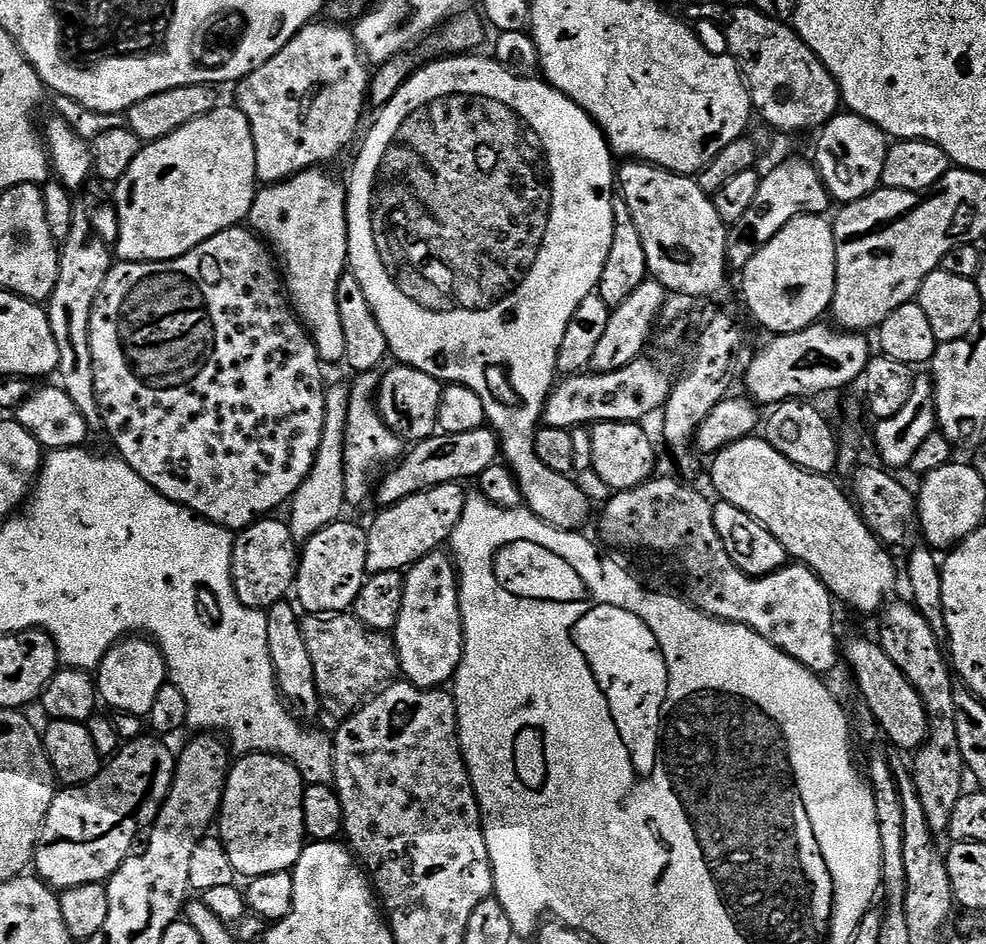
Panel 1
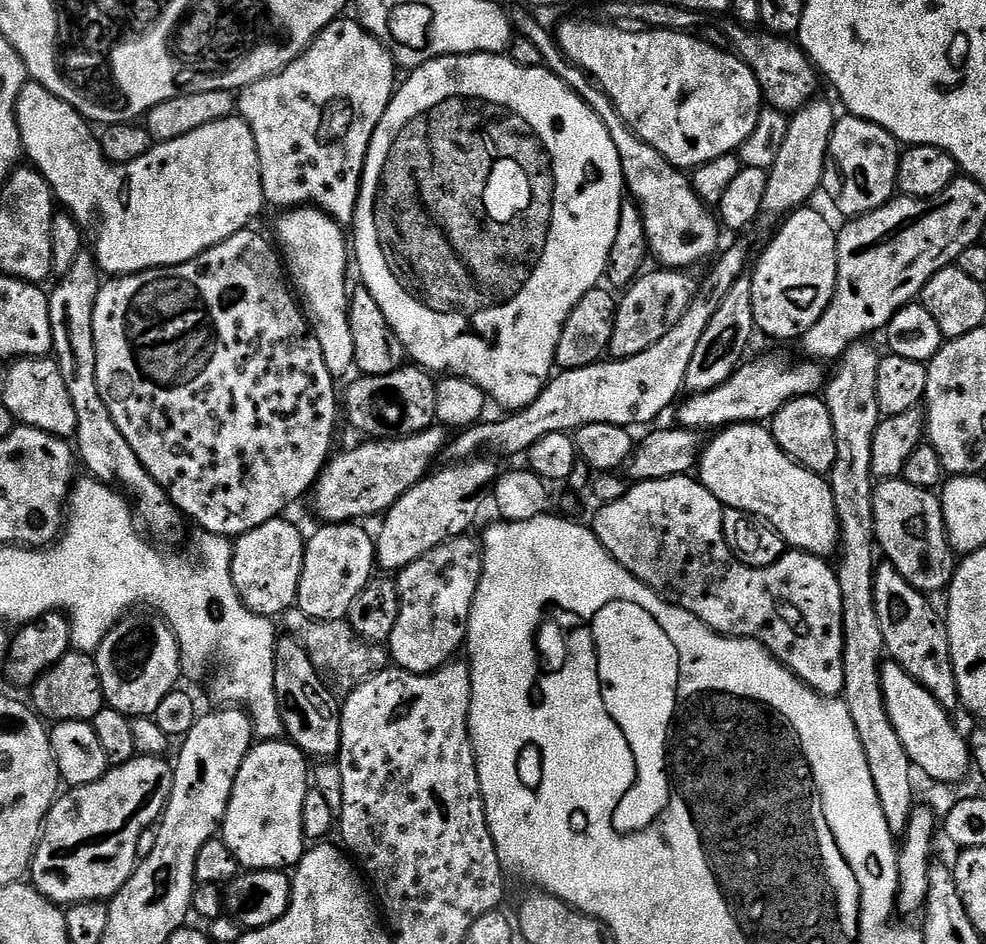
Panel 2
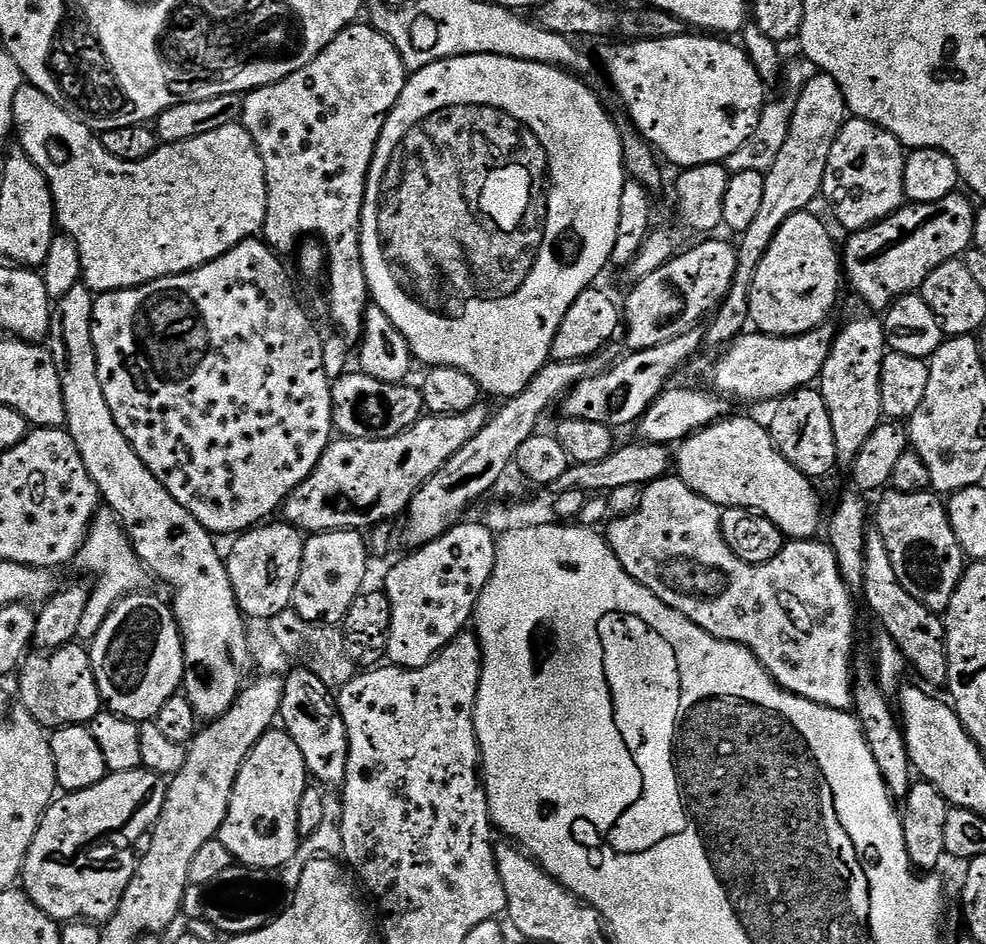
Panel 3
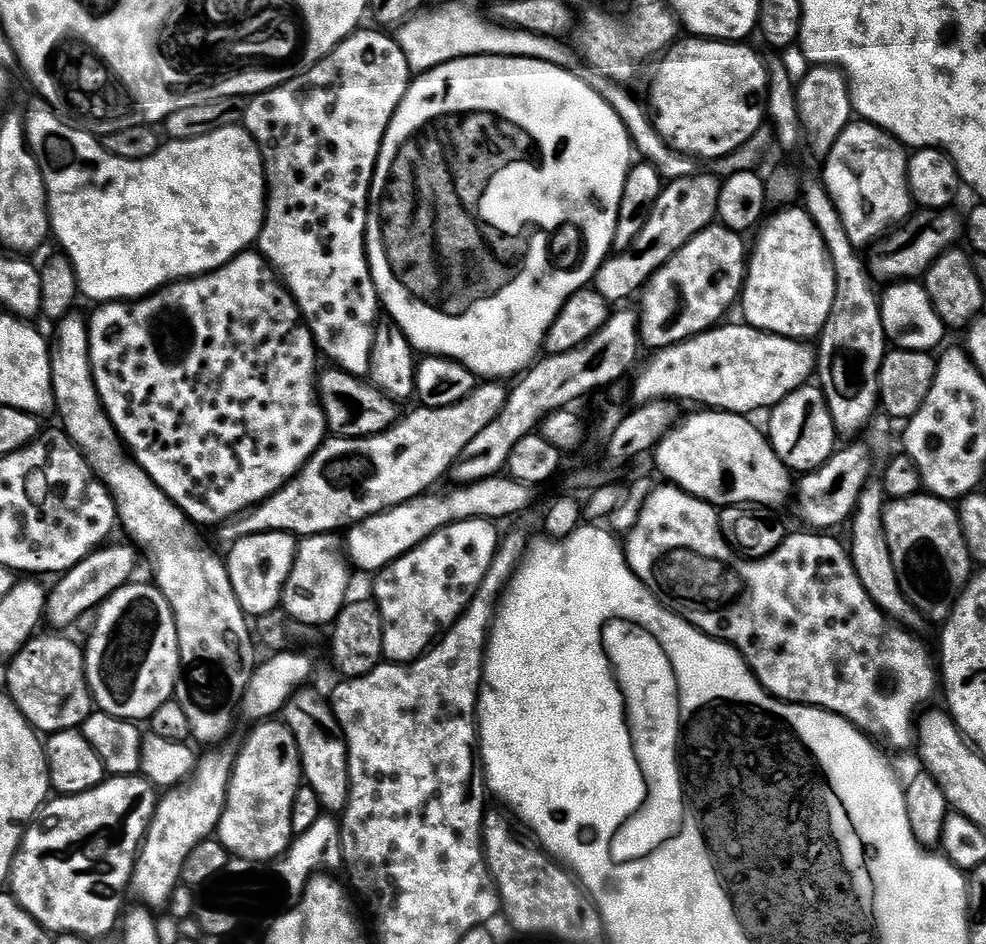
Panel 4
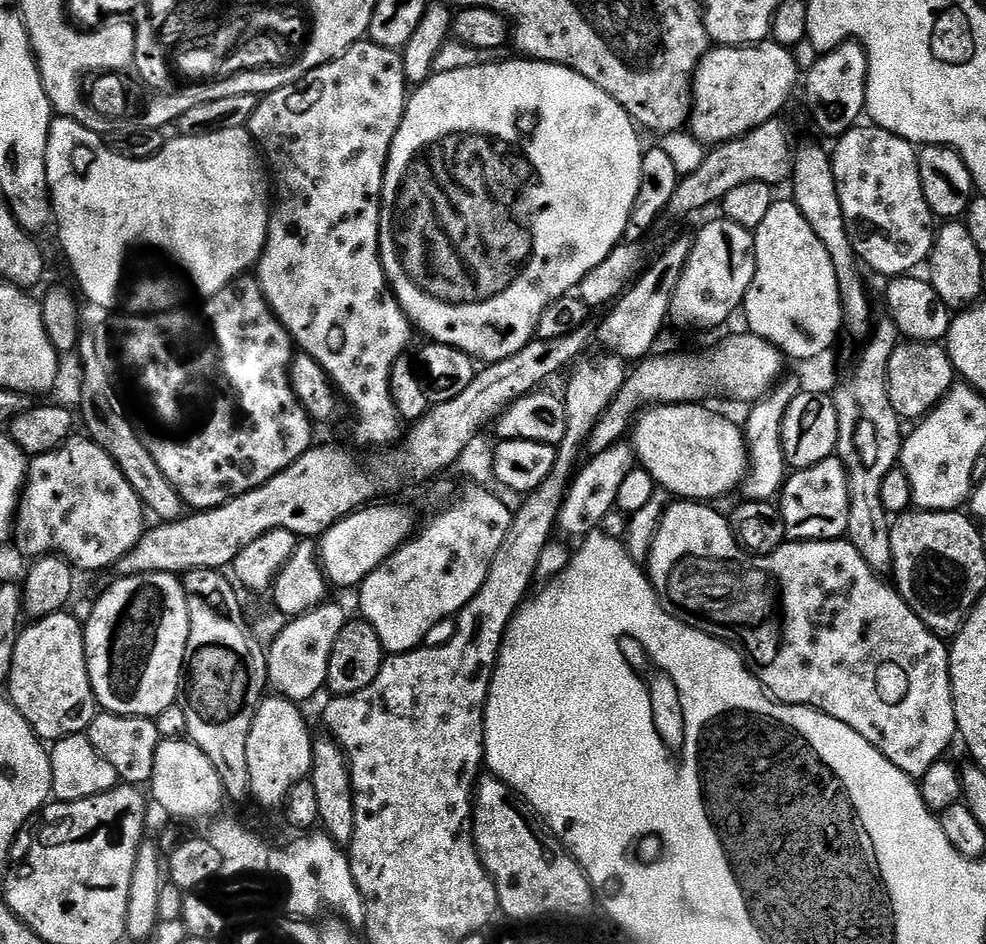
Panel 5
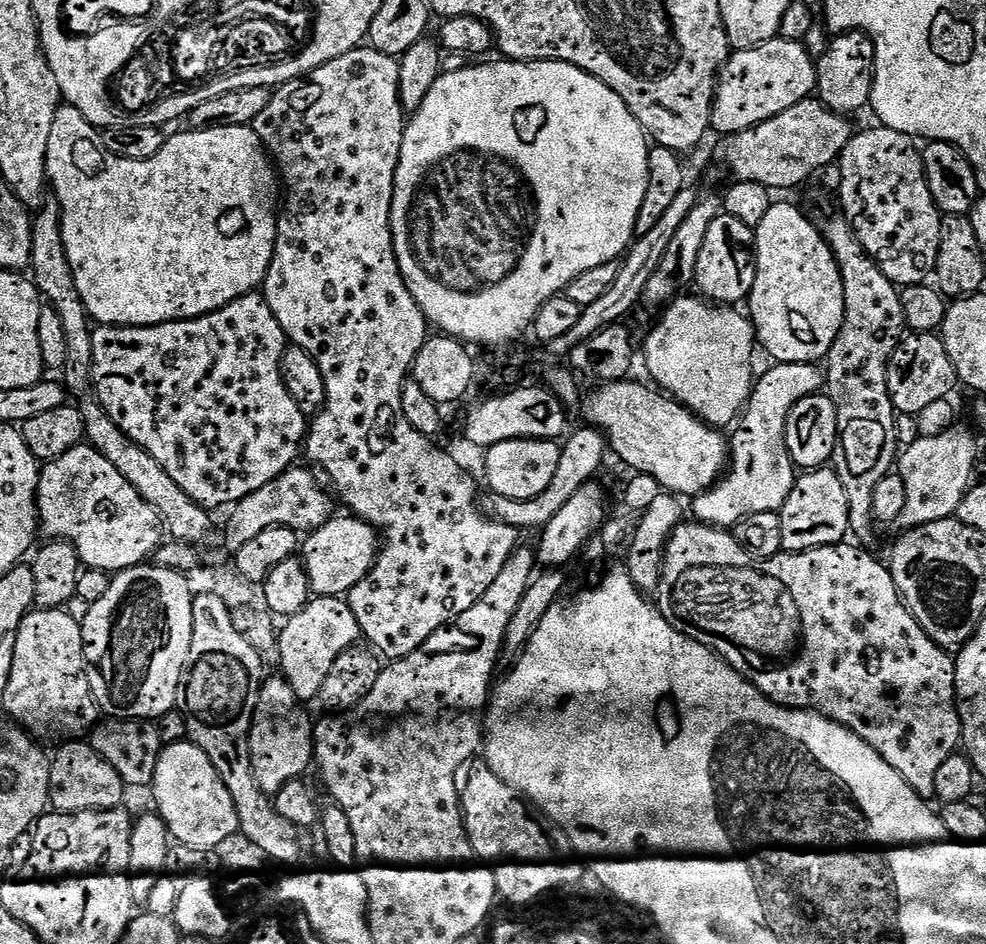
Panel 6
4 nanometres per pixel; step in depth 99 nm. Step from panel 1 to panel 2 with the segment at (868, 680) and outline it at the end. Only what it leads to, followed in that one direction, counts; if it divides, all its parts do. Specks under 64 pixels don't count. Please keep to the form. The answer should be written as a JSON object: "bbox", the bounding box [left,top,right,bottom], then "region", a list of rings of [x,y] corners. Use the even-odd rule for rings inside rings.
{"bbox":[880,663,970,784],"region":[[[881,663],[880,686],[890,722],[894,724],[902,746],[906,746],[906,754],[913,765],[919,771],[921,768],[930,779],[941,780],[944,784],[962,779],[968,772],[968,766],[970,768],[970,749],[965,737],[956,733],[946,709],[917,680],[910,678],[898,663]]]}

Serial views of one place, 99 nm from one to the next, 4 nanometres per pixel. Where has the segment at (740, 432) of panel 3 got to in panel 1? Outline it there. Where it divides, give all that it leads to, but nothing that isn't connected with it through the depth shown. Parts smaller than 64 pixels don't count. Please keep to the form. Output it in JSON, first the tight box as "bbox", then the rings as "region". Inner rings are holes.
{"bbox":[711,435,896,613],"region":[[[750,435],[742,442],[734,442],[711,461],[712,484],[719,499],[738,506],[770,530],[789,557],[809,568],[839,603],[841,600],[860,612],[879,613],[886,604],[884,595],[896,588],[893,553],[868,529],[857,505],[835,484],[835,479],[802,470],[767,439],[756,439]]]}

